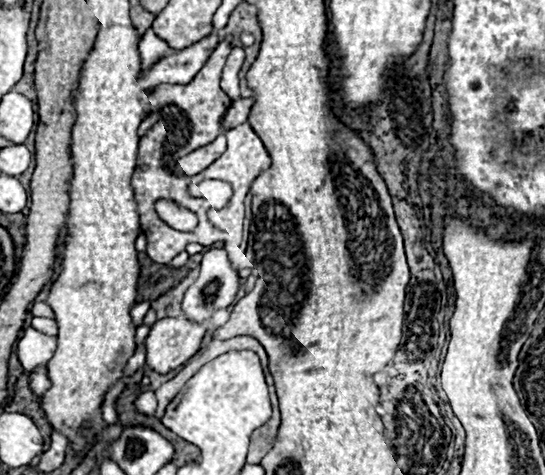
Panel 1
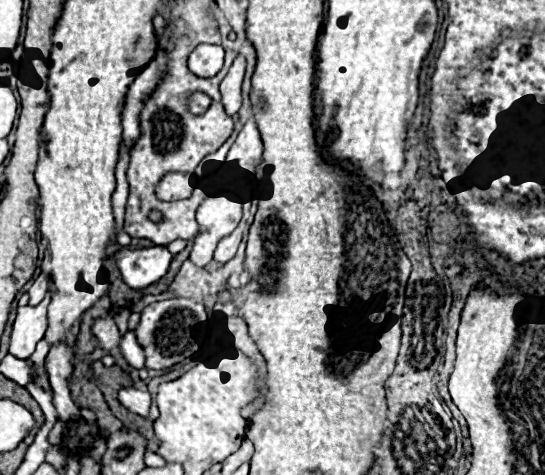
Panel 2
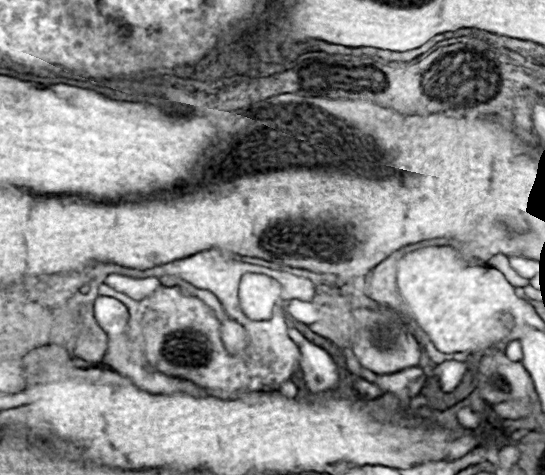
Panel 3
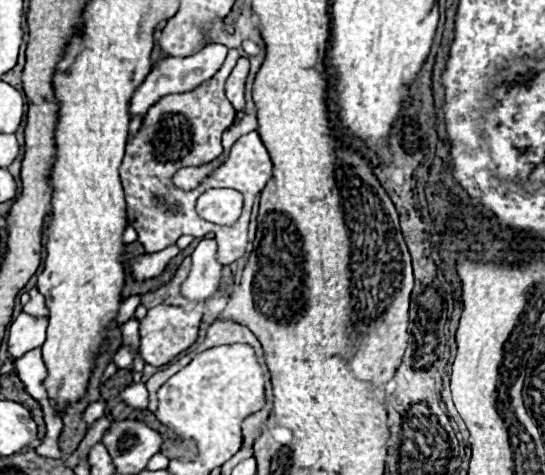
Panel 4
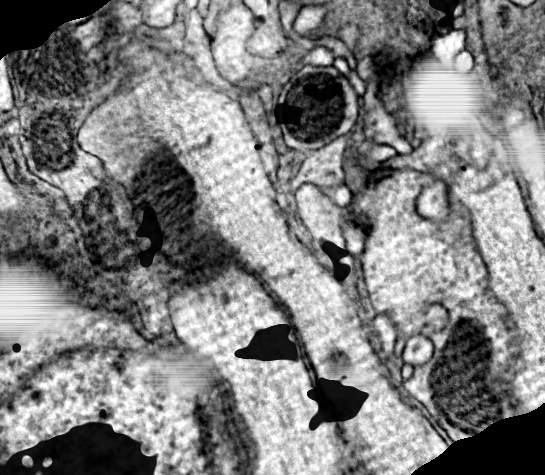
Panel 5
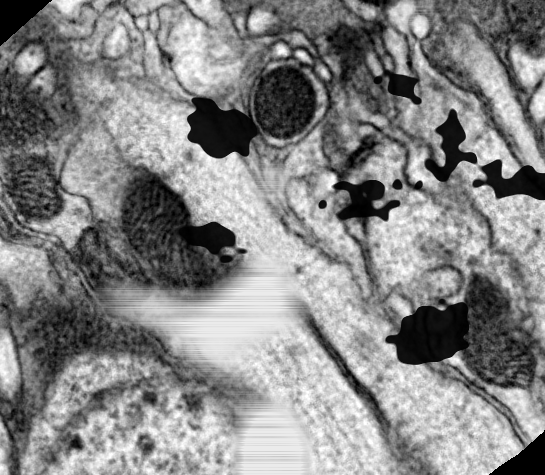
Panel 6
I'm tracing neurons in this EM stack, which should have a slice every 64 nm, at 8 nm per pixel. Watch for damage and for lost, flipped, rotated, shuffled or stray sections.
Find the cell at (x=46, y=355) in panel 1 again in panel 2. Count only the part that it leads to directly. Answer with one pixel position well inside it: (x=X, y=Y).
(x=30, y=327)

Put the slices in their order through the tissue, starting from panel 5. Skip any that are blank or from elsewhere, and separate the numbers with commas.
5, 6, 2, 3, 4, 1

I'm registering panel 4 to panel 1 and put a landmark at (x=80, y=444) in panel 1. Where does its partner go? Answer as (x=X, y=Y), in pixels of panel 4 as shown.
(x=73, y=433)

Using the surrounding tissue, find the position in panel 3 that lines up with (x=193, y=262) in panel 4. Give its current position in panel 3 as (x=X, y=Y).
(x=313, y=321)

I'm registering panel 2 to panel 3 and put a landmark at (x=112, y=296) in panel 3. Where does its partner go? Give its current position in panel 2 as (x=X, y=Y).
(x=224, y=62)

